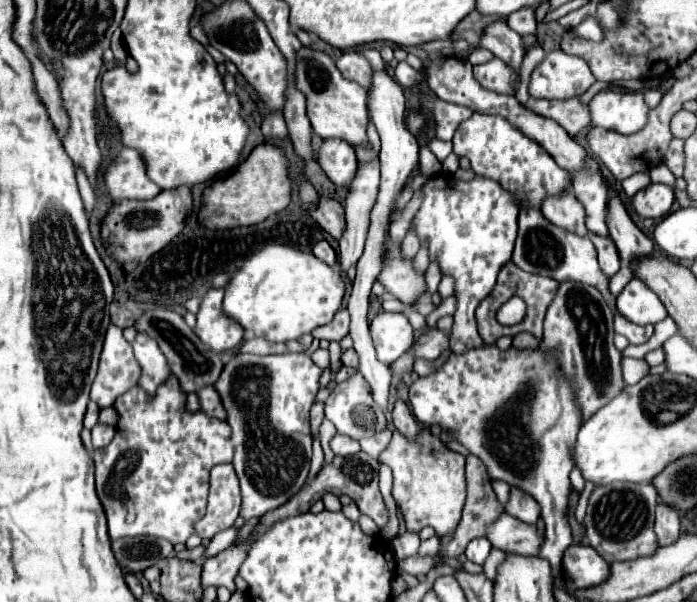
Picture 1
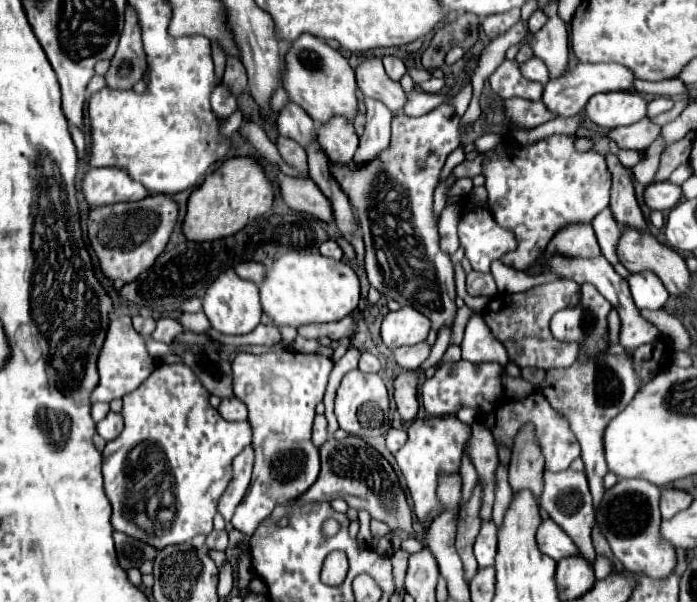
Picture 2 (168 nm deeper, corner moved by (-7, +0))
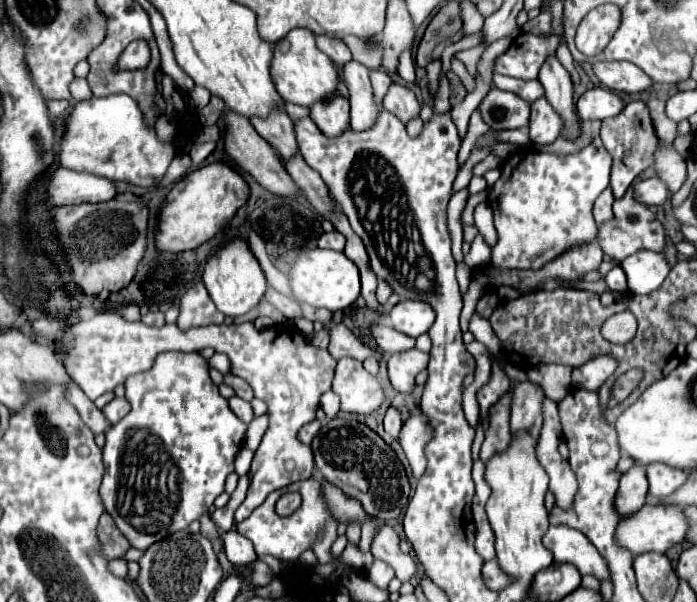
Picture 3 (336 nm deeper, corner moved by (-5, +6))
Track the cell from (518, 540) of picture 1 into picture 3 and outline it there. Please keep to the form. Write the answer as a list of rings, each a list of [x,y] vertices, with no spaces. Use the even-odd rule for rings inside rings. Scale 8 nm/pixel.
[[[565,524],[549,526],[549,530],[543,536],[543,546],[549,552],[553,552],[555,562],[571,562],[579,568],[583,576],[593,574],[599,580],[609,578],[607,564],[599,556],[597,548],[593,548],[593,544],[581,532]]]

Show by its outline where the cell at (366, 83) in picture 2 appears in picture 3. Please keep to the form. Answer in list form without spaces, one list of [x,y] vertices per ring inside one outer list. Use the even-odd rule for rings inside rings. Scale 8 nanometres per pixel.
[[[393,82],[389,86],[389,92],[383,98],[383,106],[385,106],[385,110],[393,112],[403,122],[407,122],[409,118],[417,116],[419,110],[421,110],[415,92],[411,88],[403,86],[403,84],[397,84],[397,82]]]

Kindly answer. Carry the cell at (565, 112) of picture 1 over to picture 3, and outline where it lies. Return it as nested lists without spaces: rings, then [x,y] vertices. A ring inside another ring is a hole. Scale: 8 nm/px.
[[[491,88],[481,102],[481,116],[491,130],[527,128],[531,116],[531,104],[525,104],[517,94]]]

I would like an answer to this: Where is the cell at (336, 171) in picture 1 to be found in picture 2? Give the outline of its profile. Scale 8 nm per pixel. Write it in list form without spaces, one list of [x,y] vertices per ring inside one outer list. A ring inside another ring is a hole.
[[[331,118],[331,122],[323,122],[319,126],[319,144],[327,158],[333,164],[351,164],[353,154],[359,146],[359,136],[353,128],[353,122],[347,118]]]

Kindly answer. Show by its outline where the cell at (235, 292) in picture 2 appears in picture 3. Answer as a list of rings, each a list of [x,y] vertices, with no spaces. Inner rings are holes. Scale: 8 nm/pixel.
[[[235,240],[231,244],[227,244],[225,248],[221,248],[215,256],[211,256],[207,260],[205,272],[203,272],[203,284],[205,284],[211,300],[215,302],[217,310],[229,318],[245,316],[251,308],[255,308],[255,304],[263,298],[263,294],[267,290],[263,270],[259,268],[259,262],[255,260],[247,242],[243,242],[243,240]]]

